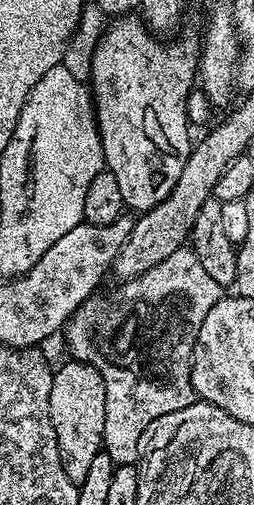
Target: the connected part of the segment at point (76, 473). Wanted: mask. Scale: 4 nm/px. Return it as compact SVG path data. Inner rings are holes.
M78 359L66 362L61 369L57 368L53 372L50 387L50 419L58 439L62 471L66 471L66 479L79 487L90 471L94 455L104 449L106 383L102 383L102 375Z

